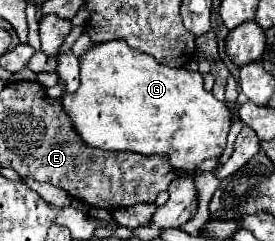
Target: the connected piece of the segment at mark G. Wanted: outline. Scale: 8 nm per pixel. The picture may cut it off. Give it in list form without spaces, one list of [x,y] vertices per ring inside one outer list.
[[[112,40],[104,44],[94,44],[88,52],[80,56],[80,88],[74,94],[64,92],[60,96],[64,112],[68,112],[72,126],[80,138],[100,150],[128,150],[138,154],[168,154],[172,166],[182,172],[192,172],[202,160],[218,158],[226,146],[230,130],[230,112],[218,102],[212,92],[204,90],[204,80],[200,72],[190,72],[186,68],[166,68],[152,56],[130,48],[124,40]]]

